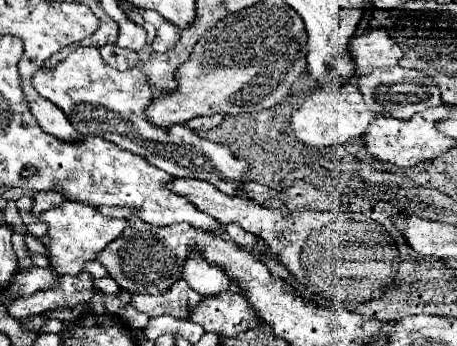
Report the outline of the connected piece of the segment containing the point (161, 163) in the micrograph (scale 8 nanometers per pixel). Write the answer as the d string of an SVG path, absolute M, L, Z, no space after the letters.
M79 47L55 69L39 69L33 75L33 87L45 99L53 101L69 117L69 121L79 133L105 137L107 141L119 145L125 151L139 153L151 165L163 169L171 177L203 179L227 195L237 195L237 187L245 177L247 163L243 159L235 159L227 147L207 141L195 131L141 133L141 129L149 129L145 109L151 103L152 91L139 67L133 67L129 71L117 71L101 61L99 49Z

